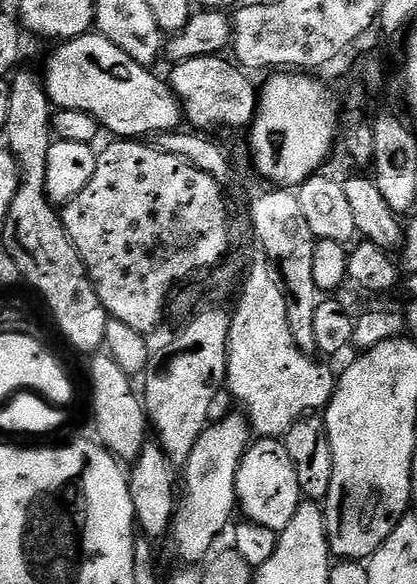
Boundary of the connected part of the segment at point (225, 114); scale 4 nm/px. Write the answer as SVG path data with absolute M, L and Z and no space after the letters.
M202 54L170 68L169 85L179 101L179 109L188 127L199 132L215 132L222 126L231 130L250 127L259 106L259 90L251 83L252 75L234 61L217 54Z

